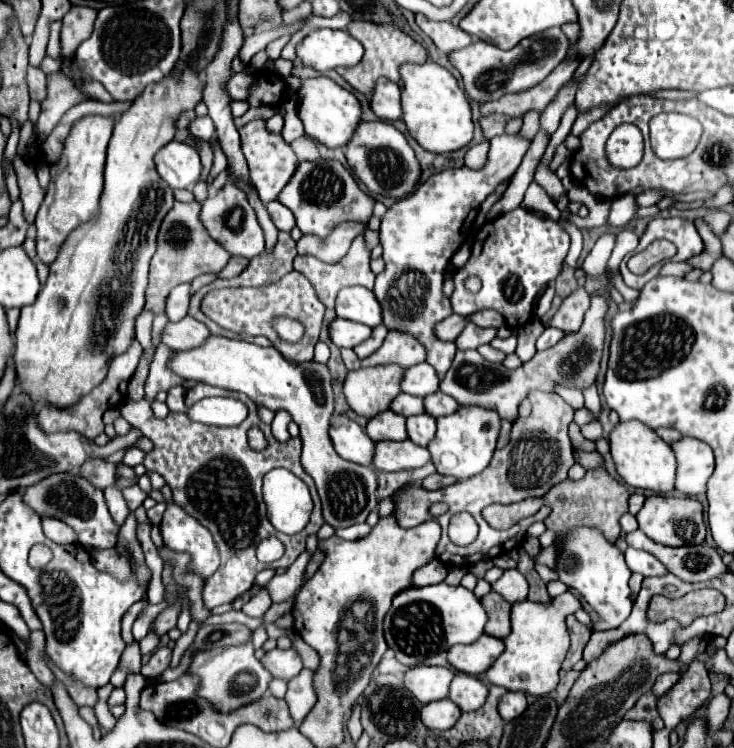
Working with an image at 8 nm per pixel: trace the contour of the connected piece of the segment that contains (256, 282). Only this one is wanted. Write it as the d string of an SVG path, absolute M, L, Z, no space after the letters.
M279 232L277 246L273 254L263 256L261 260L251 260L249 266L235 278L223 280L225 286L263 286L279 280L293 270L293 258L297 256L295 240L287 232Z

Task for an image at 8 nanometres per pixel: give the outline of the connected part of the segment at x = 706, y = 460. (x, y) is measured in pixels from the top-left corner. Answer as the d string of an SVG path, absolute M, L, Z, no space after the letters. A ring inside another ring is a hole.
M681 438L671 444L677 460L675 490L685 496L703 494L707 480L713 474L713 450L697 438Z

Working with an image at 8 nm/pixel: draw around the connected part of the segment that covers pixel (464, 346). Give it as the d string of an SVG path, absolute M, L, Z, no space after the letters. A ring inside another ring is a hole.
M469 322L463 334L459 334L459 338L455 340L455 344L459 350L469 350L481 344L489 344L495 336L497 336L497 328L479 328L473 322Z

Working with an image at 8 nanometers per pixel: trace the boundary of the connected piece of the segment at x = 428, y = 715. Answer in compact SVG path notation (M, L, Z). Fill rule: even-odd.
M449 698L425 704L421 710L421 722L433 732L433 730L449 730L461 716L461 708L453 704Z

